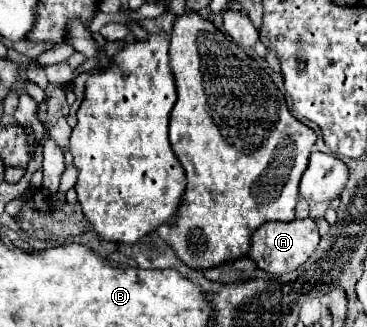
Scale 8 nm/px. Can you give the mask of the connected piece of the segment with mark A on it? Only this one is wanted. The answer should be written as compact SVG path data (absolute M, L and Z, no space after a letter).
M311 218L291 222L267 222L253 232L249 258L253 258L261 270L279 276L297 270L315 252L317 244L319 244L319 232L317 224Z

